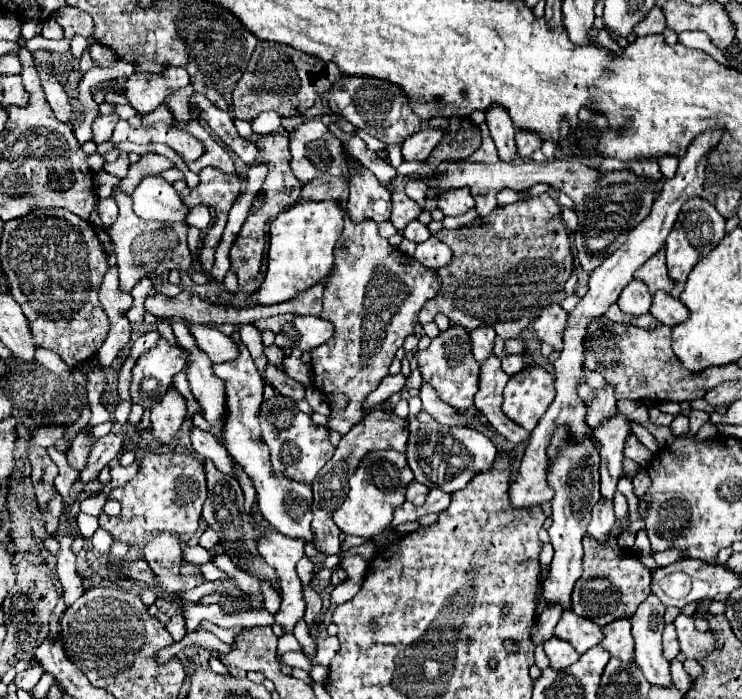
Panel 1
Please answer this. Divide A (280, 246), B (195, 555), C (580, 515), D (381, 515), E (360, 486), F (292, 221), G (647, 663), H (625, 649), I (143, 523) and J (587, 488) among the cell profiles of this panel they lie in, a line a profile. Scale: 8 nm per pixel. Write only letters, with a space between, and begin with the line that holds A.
A F
B
C J
D E
G
H
I

